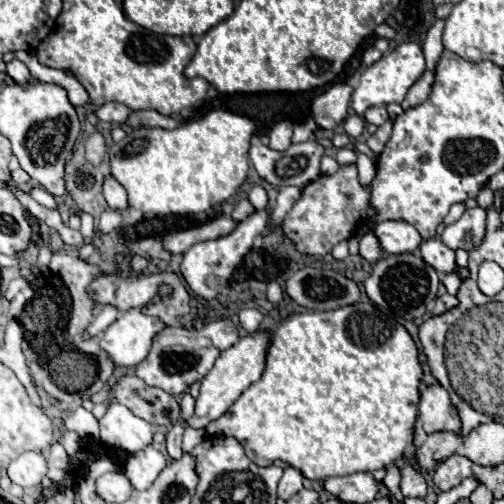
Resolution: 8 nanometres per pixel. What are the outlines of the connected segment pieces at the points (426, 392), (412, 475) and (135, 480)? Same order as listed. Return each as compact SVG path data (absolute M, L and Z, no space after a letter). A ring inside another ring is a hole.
M420 386L420 424L426 434L436 432L458 432L460 418L456 408L452 406L448 392L440 386Z
M404 464L404 466L400 466L400 474L402 474L400 490L406 498L424 498L426 496L428 486L426 486L426 480L416 466Z
M148 446L126 458L124 474L128 476L128 480L136 490L146 490L158 478L158 474L164 470L166 464L168 464L166 456L160 450Z

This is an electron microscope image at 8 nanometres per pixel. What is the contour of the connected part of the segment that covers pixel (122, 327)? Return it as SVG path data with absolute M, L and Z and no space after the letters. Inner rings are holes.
M130 308L108 326L100 346L116 362L116 366L136 366L148 356L152 338L162 328L164 324L160 318L148 316L140 312L140 308Z

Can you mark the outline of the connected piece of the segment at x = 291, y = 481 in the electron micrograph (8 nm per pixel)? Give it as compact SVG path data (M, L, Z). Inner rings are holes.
M286 468L284 470L284 476L278 484L278 498L282 500L288 500L290 496L294 496L296 492L300 492L304 486L302 486L302 474L294 468Z

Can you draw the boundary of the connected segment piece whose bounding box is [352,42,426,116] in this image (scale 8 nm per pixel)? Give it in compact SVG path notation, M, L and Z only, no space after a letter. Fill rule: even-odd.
M416 42L400 44L390 54L386 52L378 62L374 62L371 66L359 67L353 74L359 79L359 85L353 88L352 93L352 108L354 108L354 112L358 116L362 116L372 106L386 106L390 102L400 104L404 100L406 92L410 90L410 86L422 76L424 70L426 70L424 54L422 54L422 48Z

